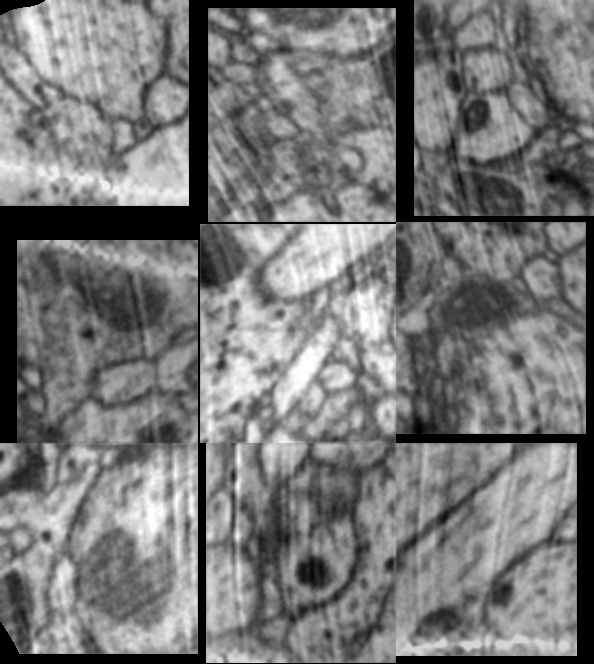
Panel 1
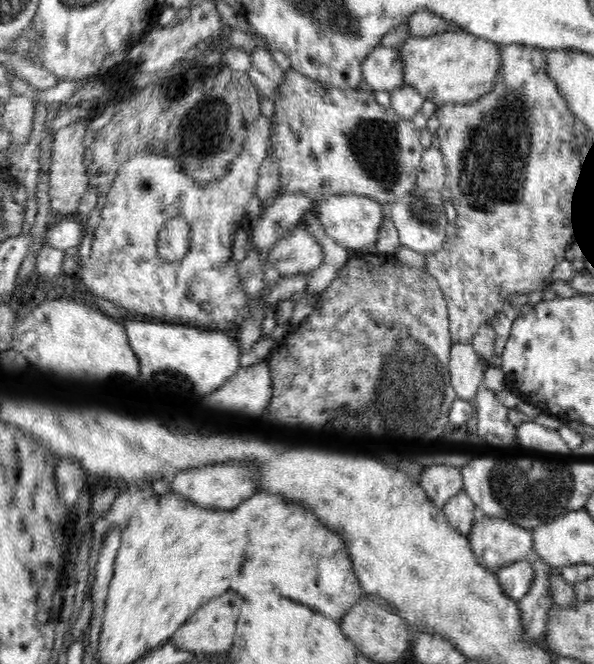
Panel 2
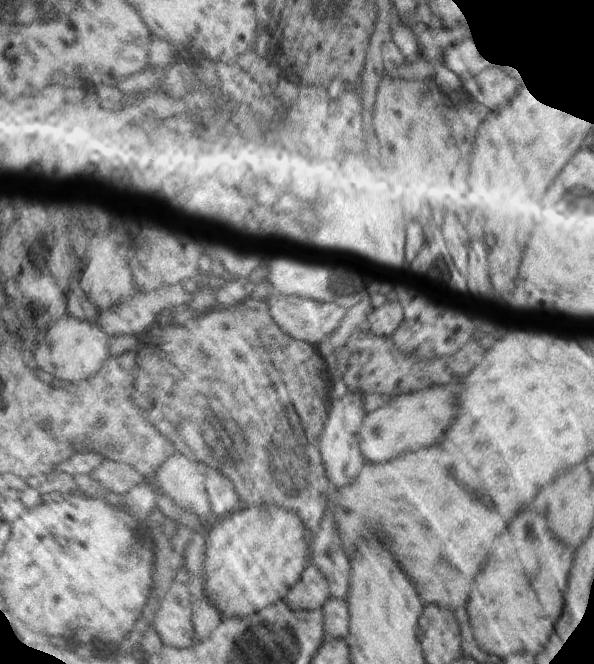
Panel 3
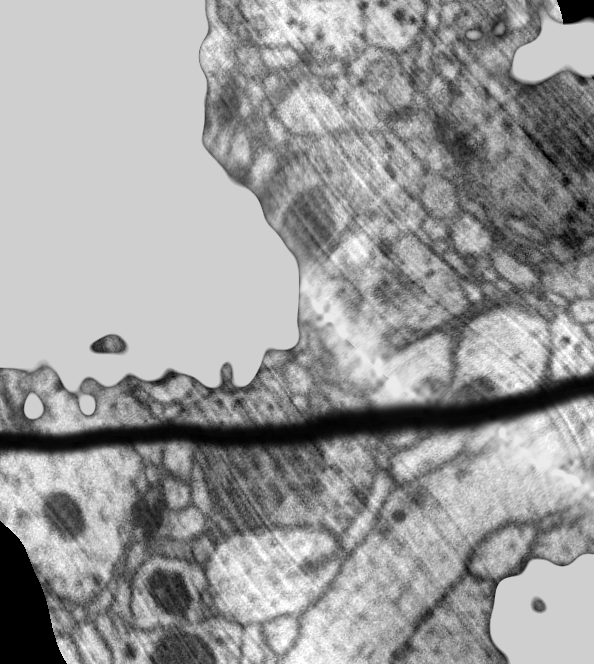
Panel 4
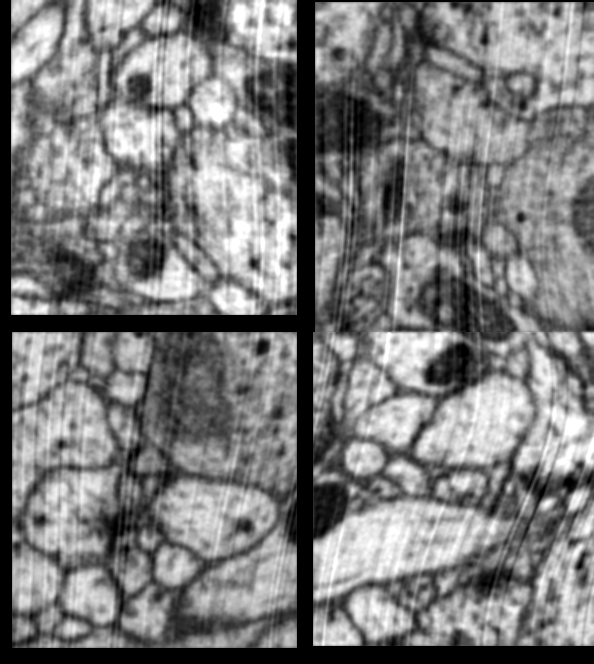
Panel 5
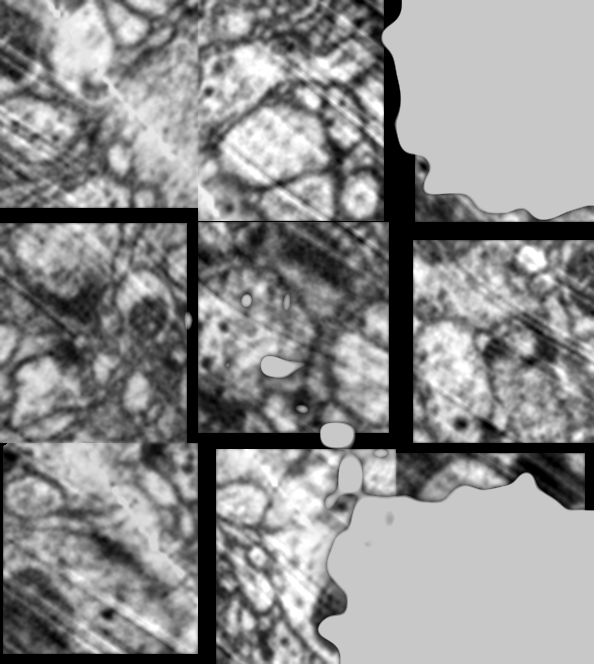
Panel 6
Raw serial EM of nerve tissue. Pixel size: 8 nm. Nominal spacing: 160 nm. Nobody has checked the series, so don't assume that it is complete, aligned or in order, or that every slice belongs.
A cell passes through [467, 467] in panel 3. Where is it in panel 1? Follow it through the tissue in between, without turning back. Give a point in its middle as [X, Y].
[88, 44]

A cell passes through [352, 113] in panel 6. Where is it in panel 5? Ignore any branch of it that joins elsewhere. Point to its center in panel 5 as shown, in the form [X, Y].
[403, 470]

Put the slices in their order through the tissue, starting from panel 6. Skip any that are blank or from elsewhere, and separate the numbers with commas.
6, 5, 1, 4, 2, 3

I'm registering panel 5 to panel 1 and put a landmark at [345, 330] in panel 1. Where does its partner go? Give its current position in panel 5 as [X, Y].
[581, 436]

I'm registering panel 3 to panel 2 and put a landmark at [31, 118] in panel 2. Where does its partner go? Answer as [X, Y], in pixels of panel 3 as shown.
[210, 51]

